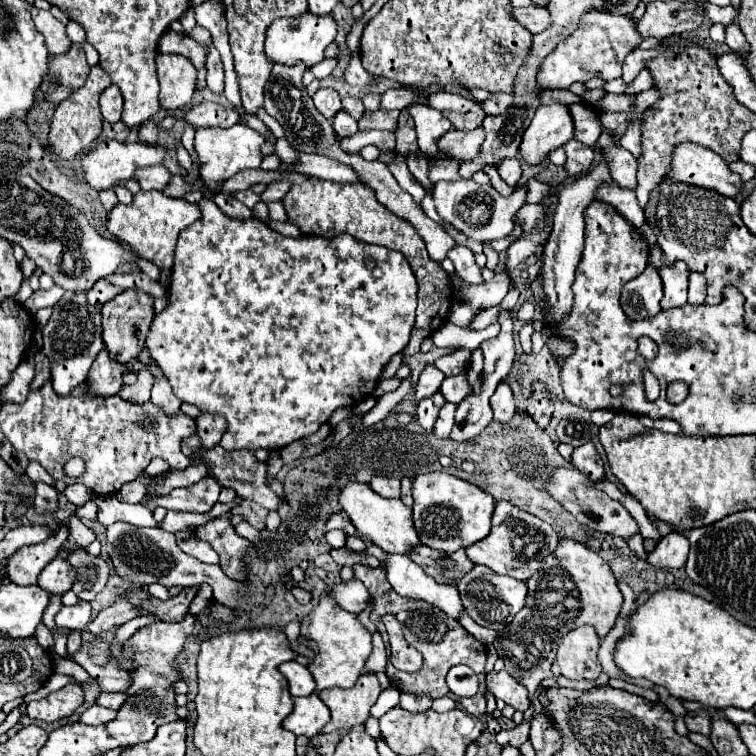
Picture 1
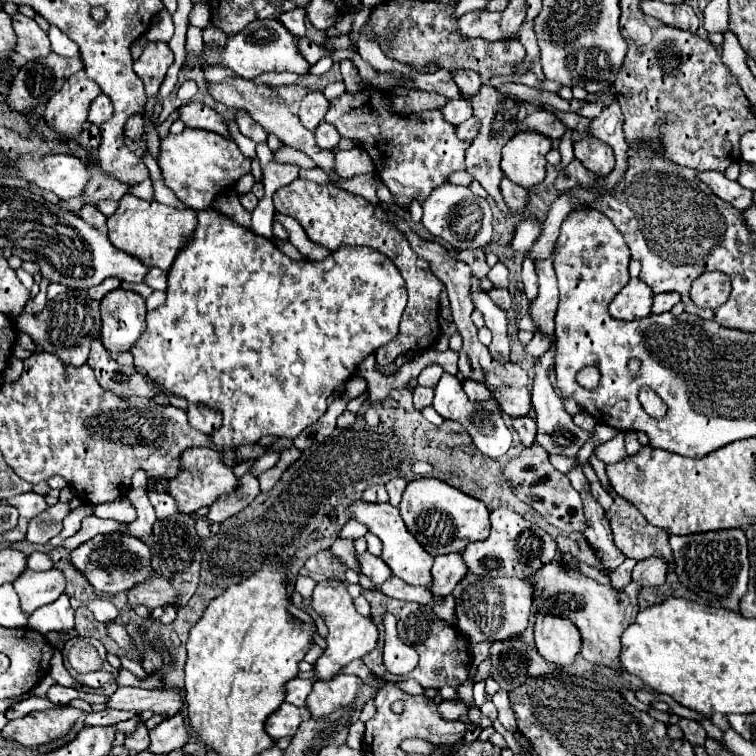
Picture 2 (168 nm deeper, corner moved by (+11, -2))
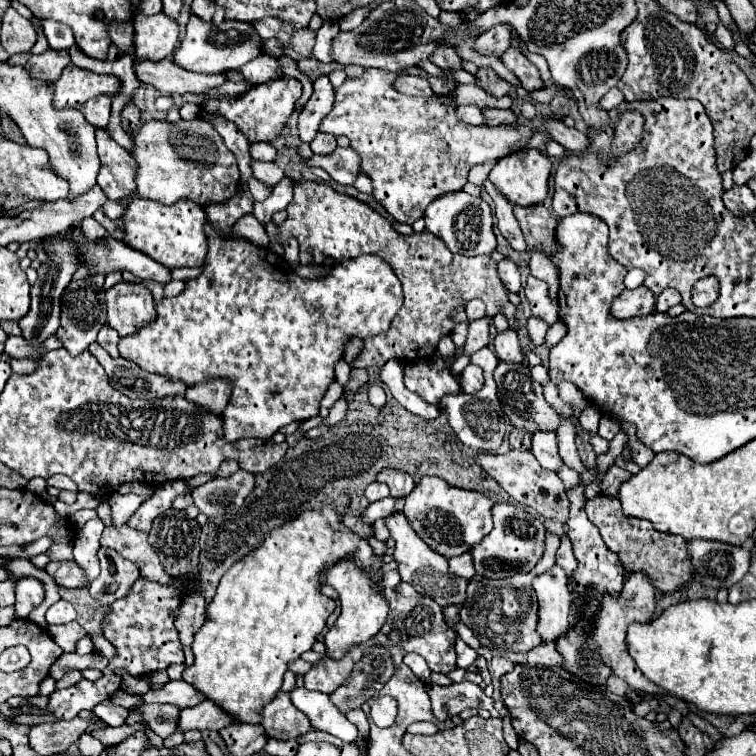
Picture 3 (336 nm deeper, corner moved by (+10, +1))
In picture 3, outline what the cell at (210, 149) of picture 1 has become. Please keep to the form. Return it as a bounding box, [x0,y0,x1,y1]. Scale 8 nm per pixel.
[131,119,239,205]

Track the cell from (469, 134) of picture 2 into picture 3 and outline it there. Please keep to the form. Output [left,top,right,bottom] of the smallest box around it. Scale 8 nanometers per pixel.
[483,109,517,125]

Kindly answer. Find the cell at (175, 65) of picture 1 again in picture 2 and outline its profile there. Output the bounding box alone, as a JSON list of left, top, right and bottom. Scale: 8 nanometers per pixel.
[134,42,174,96]

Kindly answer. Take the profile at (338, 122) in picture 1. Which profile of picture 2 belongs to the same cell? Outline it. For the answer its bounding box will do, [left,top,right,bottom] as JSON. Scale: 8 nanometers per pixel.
[314,122,340,150]

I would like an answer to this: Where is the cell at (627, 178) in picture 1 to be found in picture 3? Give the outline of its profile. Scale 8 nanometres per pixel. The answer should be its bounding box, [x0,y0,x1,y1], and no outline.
[545,119,589,153]

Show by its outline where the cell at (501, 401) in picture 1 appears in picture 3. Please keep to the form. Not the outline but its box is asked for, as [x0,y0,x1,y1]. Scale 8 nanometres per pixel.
[457,365,483,393]

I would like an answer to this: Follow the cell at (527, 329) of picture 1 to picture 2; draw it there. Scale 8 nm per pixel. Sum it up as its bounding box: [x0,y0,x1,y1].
[524,332,554,358]

